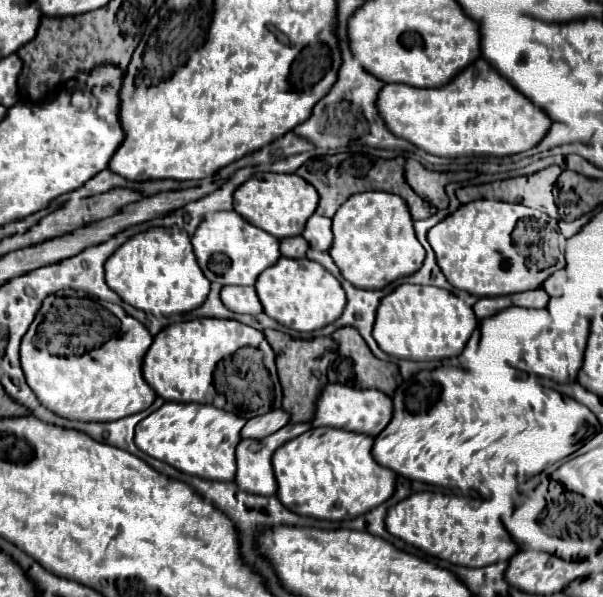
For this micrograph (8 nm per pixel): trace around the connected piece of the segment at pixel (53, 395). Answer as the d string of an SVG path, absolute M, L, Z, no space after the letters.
M100 300L100 304L120 320L120 330L98 348L92 348L80 356L50 354L48 350L36 346L34 326L28 328L20 344L20 364L28 386L34 390L42 406L68 420L112 422L146 410L156 398L156 392L142 378L142 358L152 344L150 332L144 324L128 316L118 304L104 300Z

